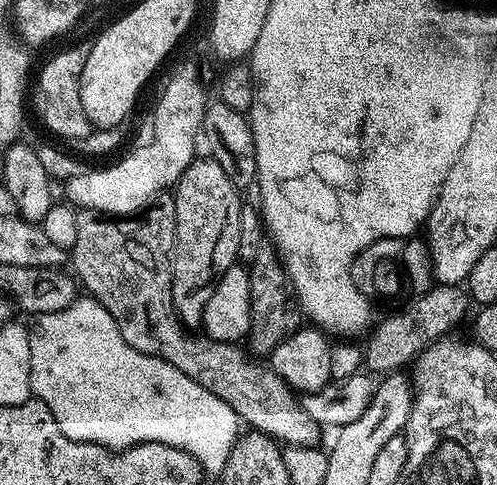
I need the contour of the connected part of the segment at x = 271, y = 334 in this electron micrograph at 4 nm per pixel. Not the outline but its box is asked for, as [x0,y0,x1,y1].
[247,242,298,357]

